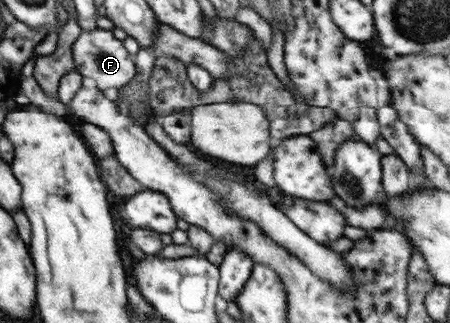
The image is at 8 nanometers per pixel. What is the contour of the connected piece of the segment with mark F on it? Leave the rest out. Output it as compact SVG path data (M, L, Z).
M97 28L91 33L81 32L71 45L71 55L75 71L82 77L93 79L97 89L102 92L112 92L129 85L130 80L136 75L135 57L125 49L123 41L117 39L111 30Z

